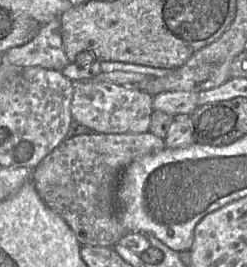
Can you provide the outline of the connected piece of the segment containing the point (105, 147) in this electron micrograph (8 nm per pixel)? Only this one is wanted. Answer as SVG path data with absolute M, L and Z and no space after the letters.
M147 131L140 134L91 133L66 138L34 169L32 181L43 202L59 214L82 245L113 247L127 231L121 225L116 207L116 190L125 168L136 158L165 149L165 140Z

